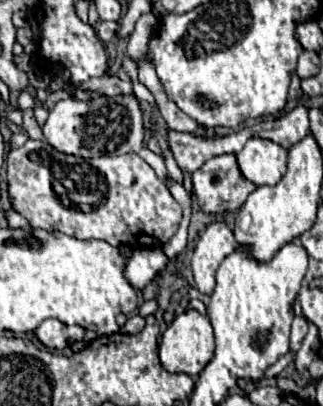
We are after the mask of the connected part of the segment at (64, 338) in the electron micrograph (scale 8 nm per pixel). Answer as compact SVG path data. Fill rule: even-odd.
M46 319L36 329L36 337L50 349L64 349L74 345L76 341L82 341L84 329L80 325L62 325L58 319Z

